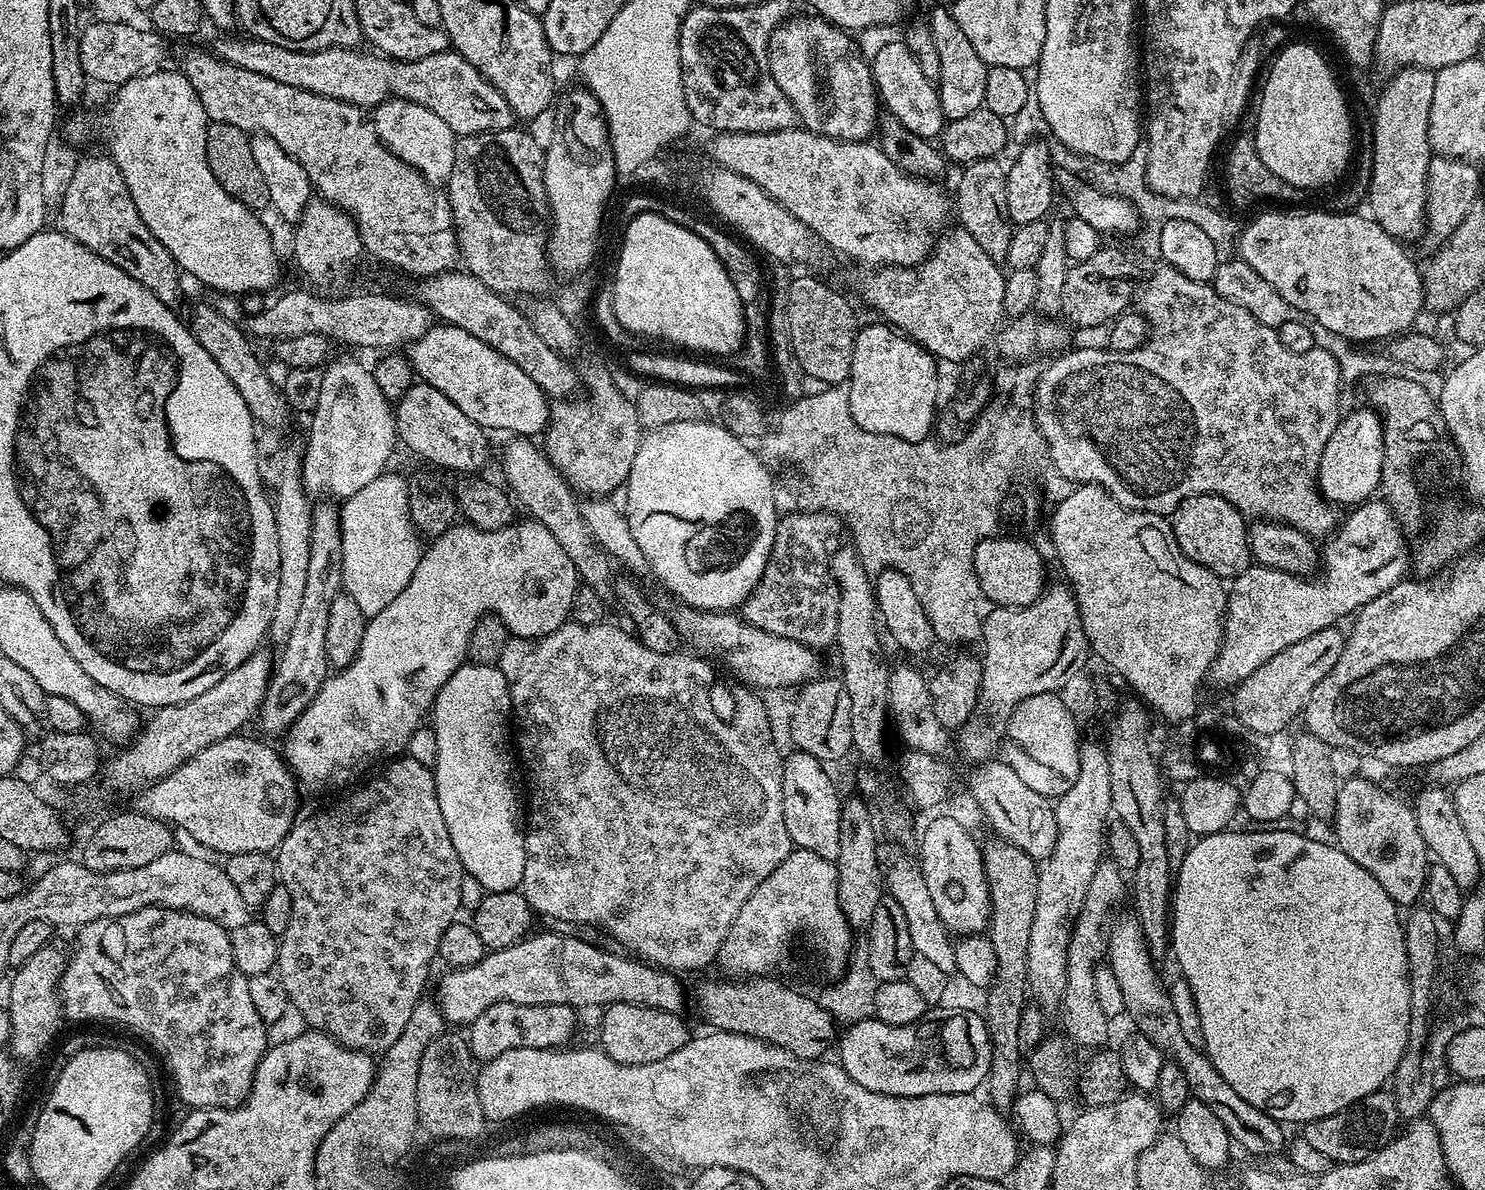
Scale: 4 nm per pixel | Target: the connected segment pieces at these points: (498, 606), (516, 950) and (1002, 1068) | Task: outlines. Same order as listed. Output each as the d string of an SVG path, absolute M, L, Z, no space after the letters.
M533 518L525 519L517 519L504 528L499 528L493 532L484 532L467 522L456 522L445 533L435 537L429 543L432 544L429 548L427 545L421 551L418 570L414 574L414 578L410 578L406 590L402 590L402 594L398 594L398 598L394 598L394 602L390 602L390 606L386 606L386 610L382 610L382 614L371 617L365 623L362 646L358 650L354 662L350 662L350 666L333 671L329 675L328 679L324 681L323 686L318 690L314 702L310 702L308 709L293 722L291 728L288 729L286 735L283 737L283 740L285 740L284 748L282 747L282 755L288 761L288 767L292 769L292 775L296 777L301 785L313 784L316 788L324 788L331 780L336 780L338 787L345 787L344 789L347 789L349 787L347 784L351 780L357 779L356 781L359 781L361 779L359 776L375 760L388 762L393 758L399 757L407 749L411 736L416 732L416 729L425 723L431 706L436 701L438 690L442 690L442 686L446 686L450 674L454 674L454 670L458 670L460 665L468 660L470 634L474 630L474 626L478 626L478 622L486 614L502 618L502 622L508 627L511 635L521 636L533 642L539 641L542 636L554 634L554 630L558 630L562 625L569 623L572 607L574 606L574 598L576 597L576 590L582 584L580 577L576 573L574 562L570 560L569 555L566 554L561 543L554 538L554 534L546 526L540 524L539 521Z
M538 932L525 936L517 944L489 951L478 962L474 962L474 966L445 971L445 976L440 980L440 989L436 992L437 997L435 996L445 1021L449 1025L471 1026L478 1018L478 1014L482 1014L482 1010L490 1010L490 1006L498 1002L565 1004L577 1010L583 1010L587 1004L607 1006L626 1002L673 1014L683 1013L684 988L680 985L681 977L677 973L669 972L666 968L658 968L628 954L619 956L616 952L607 952L606 949L599 948L588 940L579 940L576 936L563 936L560 932Z
M992 838L988 845L983 845L982 851L992 907L986 935L990 946L994 946L994 958L997 959L992 985L986 989L988 1001L982 1009L988 1036L992 1040L991 1066L984 1084L988 1088L989 1103L997 1112L1004 1114L1015 1107L1021 1087L1022 1051L1018 1048L1017 1035L1019 1020L1026 1009L1024 996L1028 986L1028 946L1030 922L1034 920L1034 902L1038 898L1038 864L1008 840Z

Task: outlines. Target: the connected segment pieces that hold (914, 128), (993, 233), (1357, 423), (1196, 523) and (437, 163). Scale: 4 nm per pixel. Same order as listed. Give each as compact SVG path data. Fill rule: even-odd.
M896 38L889 44L884 44L873 56L870 56L872 65L872 77L876 83L878 100L884 104L887 115L892 116L910 134L918 134L922 138L935 141L943 133L946 123L942 110L940 109L940 93L937 85L926 74L922 74L914 54L904 44L903 39Z
M999 159L974 160L971 164L963 165L960 181L954 192L954 212L960 218L959 227L964 228L990 254L990 258L997 262L1006 261L1006 250L1010 250L1010 242L1014 225L1008 219L1006 210L1006 178L1008 173L1005 165Z
M1363 406L1357 412L1343 417L1340 425L1330 434L1326 450L1320 455L1320 465L1316 483L1320 485L1320 494L1330 503L1343 506L1359 506L1365 500L1377 495L1382 478L1382 458L1384 457L1384 422L1379 412Z
M1205 494L1186 498L1176 507L1176 511L1171 513L1170 523L1182 554L1206 566L1215 576L1241 576L1253 563L1252 551L1248 545L1249 525L1246 517L1220 496Z
M389 98L376 105L370 119L378 138L398 159L416 168L427 180L447 181L454 166L458 137L446 122L442 122L442 118L438 118L438 114L434 114L434 110L426 110L426 106L410 100Z

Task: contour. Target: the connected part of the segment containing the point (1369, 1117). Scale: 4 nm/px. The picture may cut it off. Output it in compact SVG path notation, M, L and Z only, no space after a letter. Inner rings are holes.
M1381 1090L1366 1094L1366 1098L1338 1110L1338 1114L1326 1114L1326 1118L1308 1121L1303 1125L1302 1139L1310 1142L1310 1146L1315 1146L1321 1154L1326 1154L1333 1165L1353 1164L1370 1158L1386 1147L1397 1135L1401 1124L1395 1095L1391 1091Z

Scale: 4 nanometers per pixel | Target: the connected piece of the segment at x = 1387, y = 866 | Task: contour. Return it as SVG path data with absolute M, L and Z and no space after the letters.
M1364 774L1345 780L1336 793L1335 843L1362 870L1378 878L1382 890L1390 894L1396 905L1412 906L1416 899L1424 896L1424 884L1428 881L1430 853L1418 830L1413 805L1399 800L1392 792L1387 792L1380 784L1367 780Z

